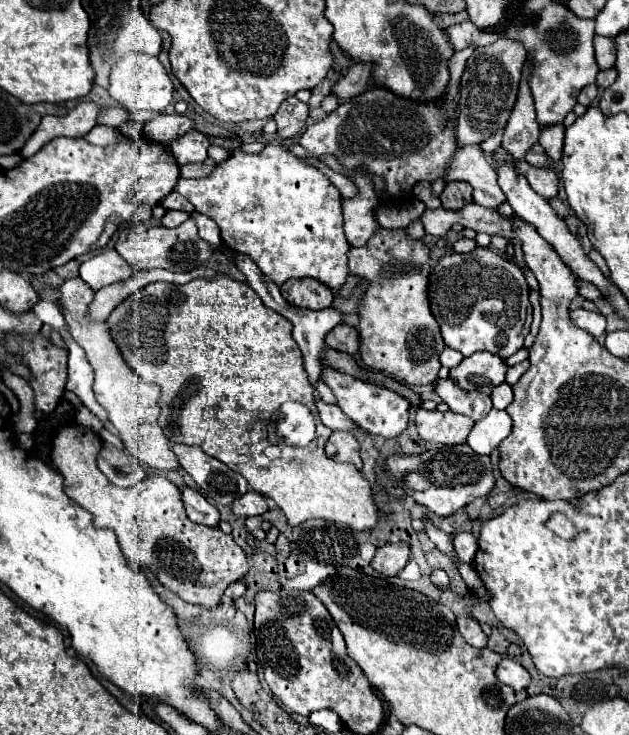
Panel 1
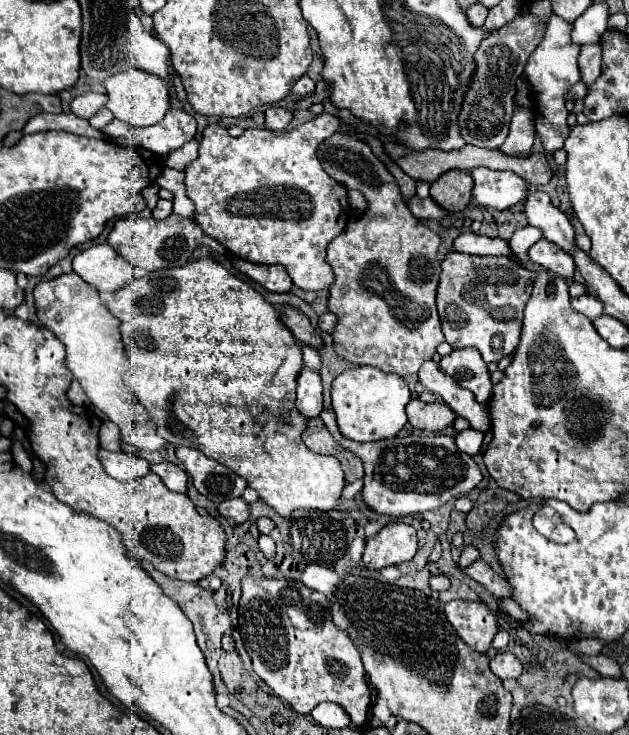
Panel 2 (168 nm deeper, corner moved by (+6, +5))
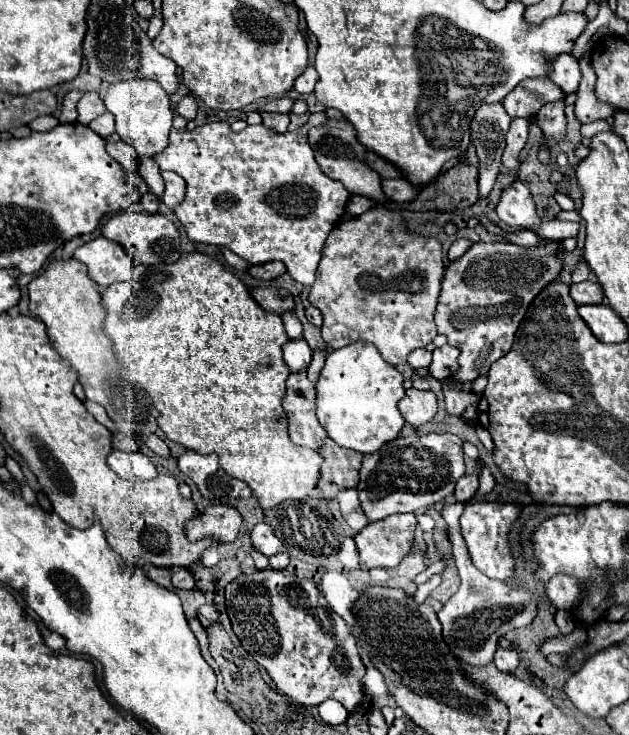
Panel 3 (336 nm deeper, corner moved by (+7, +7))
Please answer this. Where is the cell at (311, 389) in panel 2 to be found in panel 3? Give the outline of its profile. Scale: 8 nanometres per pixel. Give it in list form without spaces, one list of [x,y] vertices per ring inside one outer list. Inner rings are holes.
[[[289,340],[283,344],[283,356],[289,370],[299,372],[305,370],[311,362],[311,348],[305,340]]]

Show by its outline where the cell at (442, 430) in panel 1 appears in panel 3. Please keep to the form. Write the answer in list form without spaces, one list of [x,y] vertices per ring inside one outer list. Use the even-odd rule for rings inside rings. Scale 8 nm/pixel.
[[[409,388],[399,402],[399,412],[411,426],[421,426],[429,422],[437,412],[437,398],[431,390],[415,390]]]

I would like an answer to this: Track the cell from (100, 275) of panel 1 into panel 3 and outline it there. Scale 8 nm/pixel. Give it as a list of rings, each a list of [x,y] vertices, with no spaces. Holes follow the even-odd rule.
[[[99,236],[99,238],[79,246],[75,250],[73,258],[83,262],[87,266],[91,280],[95,280],[101,286],[131,280],[133,260],[119,242]]]

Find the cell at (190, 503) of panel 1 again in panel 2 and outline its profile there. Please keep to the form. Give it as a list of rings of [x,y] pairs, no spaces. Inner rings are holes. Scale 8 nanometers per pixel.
[[[162,462],[162,464],[150,464],[150,470],[154,474],[158,474],[166,482],[168,490],[186,496],[186,492],[188,492],[188,476],[180,466],[170,464],[170,462]]]

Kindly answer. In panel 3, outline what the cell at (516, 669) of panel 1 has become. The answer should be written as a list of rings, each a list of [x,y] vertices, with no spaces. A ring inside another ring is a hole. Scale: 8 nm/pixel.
[[[497,648],[495,652],[495,666],[503,672],[515,672],[517,664],[519,664],[519,654],[515,650],[503,650],[503,648]]]

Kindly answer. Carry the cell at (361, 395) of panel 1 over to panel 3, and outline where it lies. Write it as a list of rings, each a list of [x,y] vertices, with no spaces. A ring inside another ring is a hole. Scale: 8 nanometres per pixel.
[[[357,340],[327,354],[315,384],[315,414],[325,432],[343,448],[373,454],[383,444],[395,440],[405,424],[397,402],[403,398],[401,372],[385,362],[377,348],[369,342]]]

